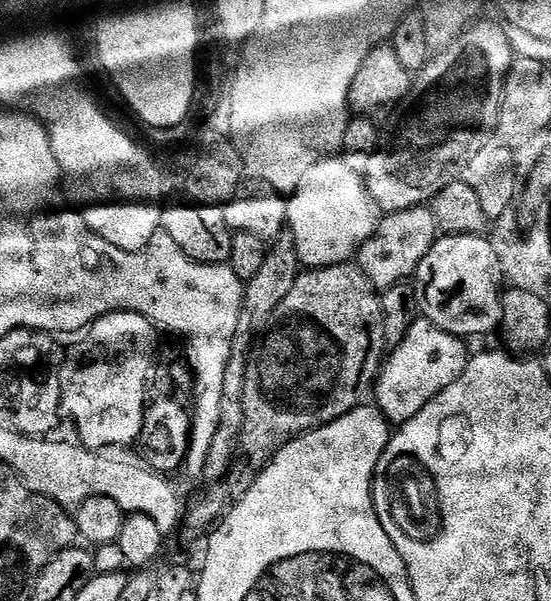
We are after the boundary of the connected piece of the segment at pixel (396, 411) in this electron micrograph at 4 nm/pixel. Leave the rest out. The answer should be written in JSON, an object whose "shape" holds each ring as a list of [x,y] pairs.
{"shape":[[[419,318],[410,326],[401,344],[391,349],[374,385],[375,407],[388,419],[389,425],[410,422],[410,418],[438,398],[446,386],[454,386],[454,382],[462,378],[470,359],[470,351],[464,344],[467,343],[461,337],[434,326],[426,319]]]}

